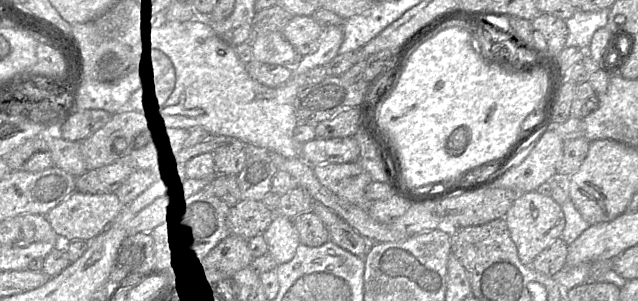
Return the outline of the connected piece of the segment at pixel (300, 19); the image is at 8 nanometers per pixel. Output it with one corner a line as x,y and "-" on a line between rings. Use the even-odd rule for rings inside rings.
294,16
280,31
300,57
314,53
321,42
324,27
311,16

